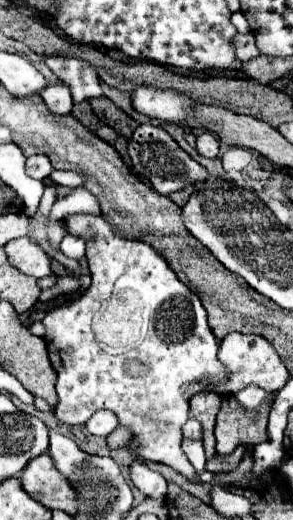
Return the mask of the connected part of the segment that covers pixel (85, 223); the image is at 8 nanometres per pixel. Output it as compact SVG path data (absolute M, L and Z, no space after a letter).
M73 214L73 216L67 216L63 220L65 224L65 230L71 232L73 236L79 236L87 242L87 262L89 262L89 270L91 270L91 286L75 300L71 300L69 304L65 306L57 306L53 310L47 312L47 316L43 318L43 326L45 326L45 342L47 342L47 348L49 348L49 360L57 372L57 396L59 396L59 404L55 408L55 416L69 424L69 426L77 426L77 424L85 424L95 412L97 408L105 408L105 410L111 410L117 414L119 418L119 426L125 426L129 428L131 432L131 438L133 438L133 452L137 456L141 456L143 460L149 460L149 462L161 462L161 464L167 464L175 470L179 470L183 476L187 476L191 482L199 482L199 476L195 474L195 468L191 466L191 462L187 460L185 452L181 450L181 428L183 424L189 420L189 404L183 400L183 384L187 382L203 382L203 384L219 384L219 380L223 380L227 374L223 370L223 366L217 362L217 348L219 348L219 340L213 336L209 324L207 324L207 312L203 308L203 304L199 302L199 296L195 292L191 292L179 278L177 274L173 272L173 268L167 264L165 256L161 256L159 252L155 252L155 248L147 242L133 242L133 240L125 240L119 232L113 230L113 226L103 218L103 214L95 216L95 214Z

